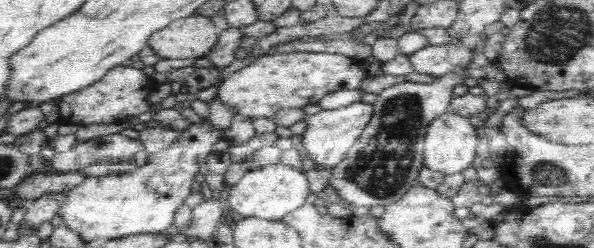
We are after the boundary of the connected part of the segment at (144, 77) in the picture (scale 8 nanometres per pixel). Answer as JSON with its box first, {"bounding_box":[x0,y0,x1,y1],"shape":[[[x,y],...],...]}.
{"bounding_box":[55,65,152,126],"shape":[[[121,65],[111,68],[99,81],[88,88],[60,97],[55,101],[55,104],[59,107],[62,121],[67,124],[79,126],[113,124],[129,116],[143,118],[149,116],[152,108],[145,102],[149,91],[151,89],[149,89],[149,76],[147,74],[144,74],[140,69]]]}

